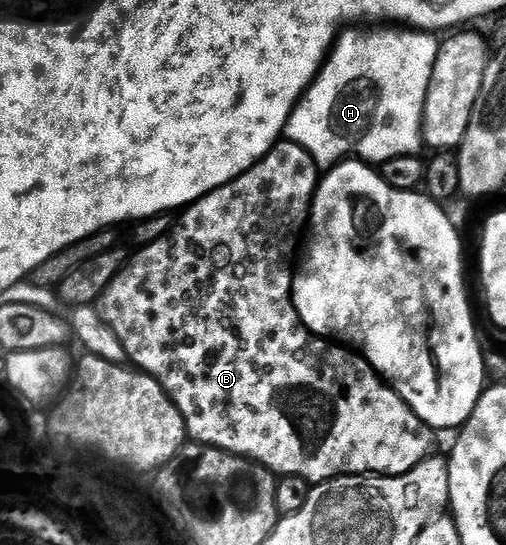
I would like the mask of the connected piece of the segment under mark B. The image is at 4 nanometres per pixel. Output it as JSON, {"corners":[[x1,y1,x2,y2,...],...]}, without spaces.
{"corners":[[280,139,276,141,265,156,256,165,249,167,249,171,245,171,237,179,233,179,229,183,225,183,221,187,217,187,209,195,205,195,201,199,197,199,192,205,186,206,178,214,179,222,172,224,164,233,161,239,157,239,153,243,140,248,135,258,128,260,123,266,123,270,113,279,113,283,109,283,109,287,102,293,97,302,99,314,102,315,103,321,113,331,113,335,117,335,117,339,125,347,127,356,132,366,138,367,142,372,148,373,151,377,155,377,163,384,163,390,171,396,171,402,178,407,183,416,183,422,187,425,187,436,192,442,201,445,212,445,215,449,222,449,226,453,232,453,239,457,245,457,250,461,255,461,264,468,271,470,275,475,282,475,284,477,297,476,307,481,308,483,318,483,321,481,332,481,334,477,345,477,348,475,386,475,389,477,396,477,402,473,407,473,413,467,417,467,417,463,421,463,432,452,431,436,433,430,430,425,423,424,422,419,414,411,412,411,410,404,404,401,399,396,398,392,388,382,384,381,382,377,376,373,375,368,368,363,366,357,360,355,358,352,352,351,350,348,344,347,339,343,332,343,330,340,315,336,314,333,304,327,303,320,297,315,295,304,291,298,291,283,293,280,293,265,291,269,291,260,295,257,295,248,300,248,301,238,304,236,305,230,309,225,309,218,311,215,311,204,315,198,315,190,319,187,321,180,320,166,316,165,315,160,309,155,309,151,305,151,297,143]]}

